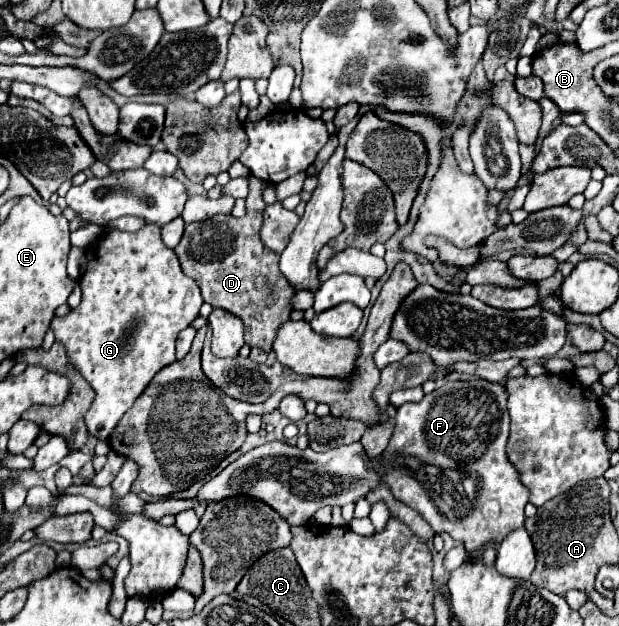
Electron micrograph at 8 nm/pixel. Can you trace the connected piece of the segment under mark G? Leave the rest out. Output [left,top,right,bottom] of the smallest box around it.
[50,224,202,440]

